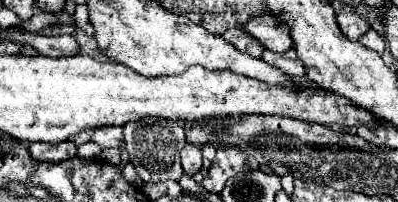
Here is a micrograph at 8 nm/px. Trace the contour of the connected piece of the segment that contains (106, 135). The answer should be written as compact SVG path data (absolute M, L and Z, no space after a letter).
M97 128L93 138L91 138L95 144L99 144L103 150L105 148L111 148L111 146L121 146L123 144L123 128Z

